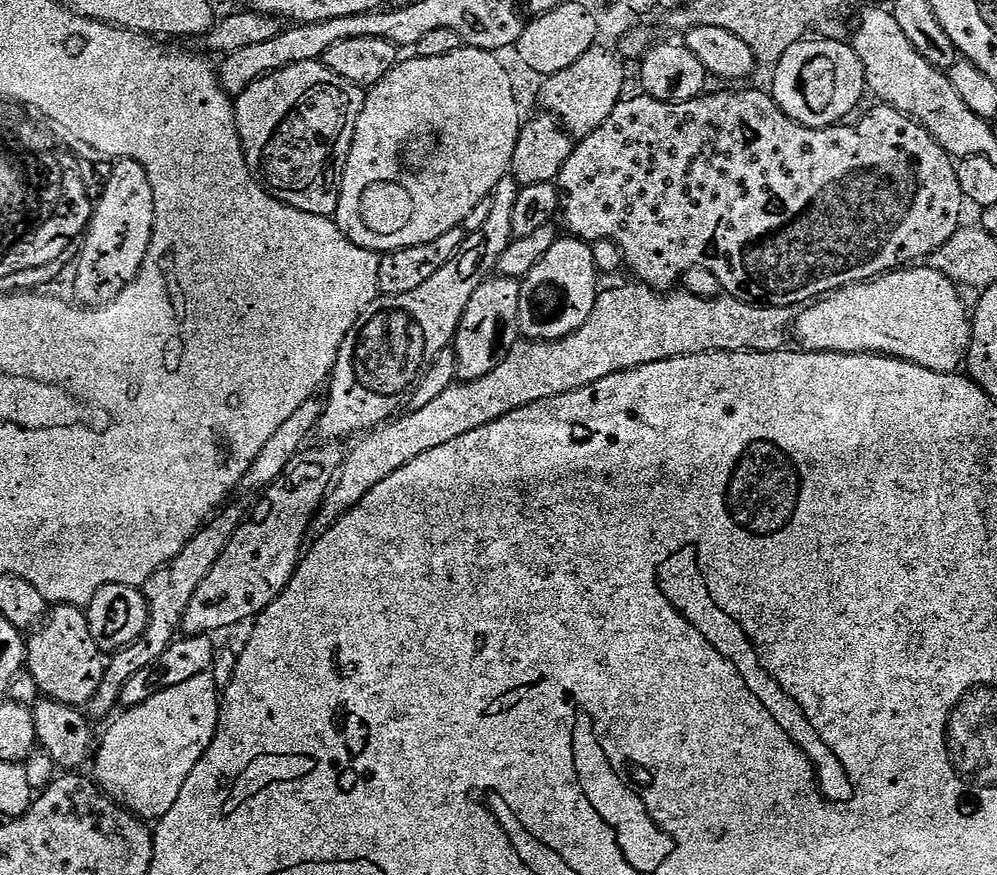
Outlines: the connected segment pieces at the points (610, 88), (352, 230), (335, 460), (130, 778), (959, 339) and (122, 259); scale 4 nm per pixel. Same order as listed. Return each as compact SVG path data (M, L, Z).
M603 43L593 44L574 66L566 66L558 74L547 77L540 88L540 100L544 103L543 111L551 114L564 125L565 132L573 138L583 138L594 134L618 106L624 92L624 64L615 47L603 48Z
M461 46L454 50L454 54L446 54L442 58L416 56L411 59L401 59L396 67L390 70L390 74L386 74L386 78L382 78L367 89L362 114L354 130L354 142L350 146L350 154L344 167L338 210L334 217L337 226L344 231L350 242L369 248L377 254L393 252L406 246L422 246L426 242L434 242L434 238L446 234L446 230L461 227L466 214L470 214L470 210L474 210L474 206L478 206L482 198L491 196L494 186L498 186L498 182L502 182L502 178L509 175L514 158L514 146L518 142L522 123L520 108L516 105L516 92L512 89L512 80L508 77L507 70L504 69L507 68L505 61L497 58L495 52L487 52L484 48Z
M309 447L301 452L286 466L284 473L264 489L262 499L268 503L268 516L241 523L222 558L214 562L214 570L202 578L202 586L194 590L194 598L190 598L190 606L186 606L182 628L187 635L217 634L243 620L251 621L284 593L305 551L308 528L310 532L324 495L345 457L343 451L336 449L339 447L324 447L328 448Z
M206 671L190 678L190 682L160 688L146 702L121 711L111 721L113 724L105 730L104 737L101 740L99 737L98 747L94 752L96 783L103 788L106 795L127 808L132 815L145 822L159 821L170 810L170 806L178 802L178 794L182 794L186 778L190 778L194 766L198 766L198 762L208 753L209 746L214 742L216 727L220 721L221 699L211 671Z
M905 266L895 272L885 272L875 280L839 288L836 292L829 292L827 296L809 303L797 315L790 336L806 352L890 356L894 360L909 360L911 364L917 364L931 372L956 374L968 359L968 347L972 341L970 312L969 309L964 309L956 292L959 292L957 285L941 272L935 272L927 266Z
M131 158L117 159L111 167L115 176L96 201L97 225L93 227L93 236L82 245L78 261L80 273L76 277L80 279L80 296L84 296L84 306L90 308L100 308L118 298L138 275L156 221L156 194L150 186L147 167Z

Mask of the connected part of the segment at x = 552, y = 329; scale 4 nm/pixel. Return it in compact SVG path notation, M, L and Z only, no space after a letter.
M557 238L554 246L546 250L546 258L530 270L520 281L520 298L518 300L518 322L520 323L520 335L526 340L561 340L576 332L590 318L594 310L594 302L598 295L598 273L594 266L594 254L591 243L575 238Z

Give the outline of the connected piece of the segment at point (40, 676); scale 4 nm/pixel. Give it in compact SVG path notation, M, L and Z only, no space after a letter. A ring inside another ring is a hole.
M72 604L53 607L26 640L26 670L34 682L38 682L41 693L49 700L57 700L72 708L83 709L94 694L98 694L107 665L105 652L98 642L94 642L94 634L90 634L87 611Z

